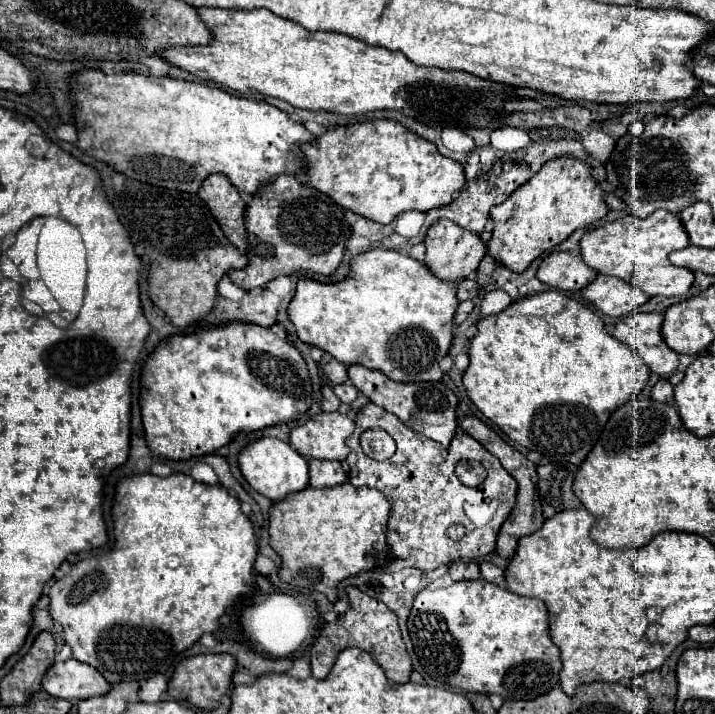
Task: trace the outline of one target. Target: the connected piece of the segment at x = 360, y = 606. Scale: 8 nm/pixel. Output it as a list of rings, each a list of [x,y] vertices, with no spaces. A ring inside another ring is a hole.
[[[348,587],[346,593],[350,599],[350,609],[346,613],[342,613],[334,623],[324,623],[316,643],[310,649],[312,677],[324,679],[330,673],[330,669],[342,649],[358,647],[358,649],[372,655],[372,659],[386,671],[386,677],[390,681],[408,683],[410,673],[412,673],[412,663],[410,663],[410,657],[408,657],[406,647],[402,643],[396,615],[380,599],[374,599],[356,587]]]

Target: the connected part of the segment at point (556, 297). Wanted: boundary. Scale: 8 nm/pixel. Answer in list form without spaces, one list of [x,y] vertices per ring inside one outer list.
[[[546,291],[543,293],[536,293],[536,295],[528,295],[520,301],[514,301],[510,307],[506,307],[504,311],[500,311],[498,315],[490,315],[490,317],[482,317],[478,323],[476,323],[476,335],[470,339],[470,347],[468,347],[468,357],[470,357],[470,365],[466,367],[464,375],[462,375],[462,381],[464,381],[464,389],[466,389],[466,395],[470,397],[470,401],[492,421],[496,423],[512,441],[524,445],[526,449],[530,451],[538,451],[540,455],[552,459],[552,461],[562,461],[562,463],[574,463],[574,465],[580,465],[586,455],[590,453],[590,449],[594,447],[594,443],[598,441],[598,433],[604,429],[608,417],[612,415],[612,411],[616,411],[616,407],[624,405],[634,393],[638,393],[646,381],[648,381],[648,367],[644,365],[644,361],[626,345],[626,343],[620,343],[618,339],[614,339],[612,335],[606,333],[604,329],[604,323],[602,319],[592,311],[588,309],[586,305],[582,305],[567,296],[561,291]]]

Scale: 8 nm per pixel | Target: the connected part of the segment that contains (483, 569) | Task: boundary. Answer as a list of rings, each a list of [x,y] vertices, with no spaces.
[[[480,563],[480,573],[482,573],[482,579],[494,585],[504,585],[504,571],[494,563]]]

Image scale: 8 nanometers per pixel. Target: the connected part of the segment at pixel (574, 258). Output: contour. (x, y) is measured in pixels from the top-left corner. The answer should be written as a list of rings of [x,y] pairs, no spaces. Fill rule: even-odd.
[[[554,251],[540,263],[538,279],[550,287],[574,291],[592,283],[592,279],[596,279],[596,271],[590,269],[580,255],[572,255],[568,251]]]

